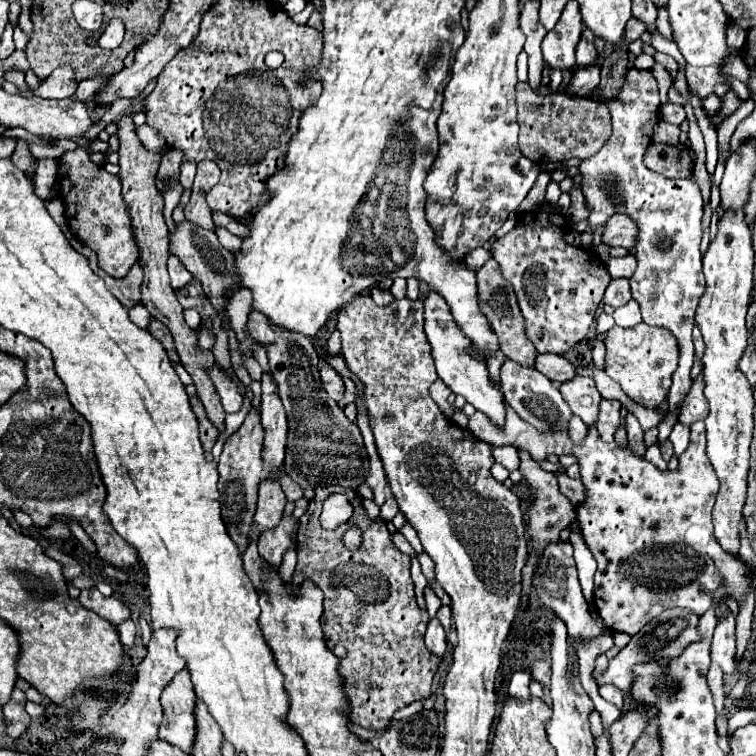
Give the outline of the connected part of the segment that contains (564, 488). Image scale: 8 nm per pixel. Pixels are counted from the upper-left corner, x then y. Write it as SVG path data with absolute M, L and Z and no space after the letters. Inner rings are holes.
M565 472L559 474L559 490L571 500L571 504L579 506L585 500L585 486L581 480L569 478Z

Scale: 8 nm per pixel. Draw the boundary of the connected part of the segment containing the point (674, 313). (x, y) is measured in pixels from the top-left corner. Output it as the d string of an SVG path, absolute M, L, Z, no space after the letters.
M629 68L626 81L621 94L606 102L613 120L613 134L607 140L605 146L591 156L591 160L583 160L579 166L579 172L583 176L581 190L585 194L587 206L597 212L615 214L615 212L627 212L637 224L639 224L639 244L637 244L637 270L629 278L631 282L631 294L633 300L639 302L643 322L649 326L663 326L671 332L675 332L679 340L679 368L673 376L673 386L669 390L669 414L677 414L681 402L685 400L689 388L691 388L691 366L693 366L693 340L691 330L695 324L695 308L699 298L705 292L705 280L701 270L701 218L703 218L703 198L699 192L699 186L693 180L669 180L665 176L659 176L657 172L651 172L643 164L643 150L651 142L653 126L659 120L659 90L657 82L650 70Z

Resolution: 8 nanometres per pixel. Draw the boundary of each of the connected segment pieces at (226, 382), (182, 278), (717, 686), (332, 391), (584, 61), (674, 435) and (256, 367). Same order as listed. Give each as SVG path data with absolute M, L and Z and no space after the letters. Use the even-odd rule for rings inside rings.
M213 364L213 368L211 368L211 378L213 378L215 388L217 388L217 392L219 392L223 410L225 410L227 414L239 412L241 406L243 406L243 396L241 396L241 392L239 392L239 386L233 384L229 378L225 378L225 374L221 372L221 368L219 368L217 364Z
M169 256L169 276L171 276L171 286L175 290L185 288L193 280L191 272L187 272L187 268L183 264L179 264L177 256Z
M713 664L711 666L711 670L709 670L709 674L707 674L707 684L709 684L709 690L711 690L711 694L713 694L713 700L715 700L715 706L717 706L717 712L719 714L723 714L723 710L725 710L725 692L723 692L723 670L717 666L717 664Z
M321 364L321 382L323 382L323 388L327 390L327 394L333 398L333 400L341 400L343 394L345 394L345 384L341 380L341 376L327 364Z
M585 28L583 40L577 48L577 66L579 68L587 68L587 66L597 64L597 50L593 46L593 40L595 40L595 36L591 36L591 30Z
M677 422L677 424L673 426L673 430L671 430L669 440L671 440L671 444L673 444L675 456L681 456L681 454L687 450L687 446L689 446L689 426Z
M245 357L244 365L253 381L261 381L263 370L255 358Z

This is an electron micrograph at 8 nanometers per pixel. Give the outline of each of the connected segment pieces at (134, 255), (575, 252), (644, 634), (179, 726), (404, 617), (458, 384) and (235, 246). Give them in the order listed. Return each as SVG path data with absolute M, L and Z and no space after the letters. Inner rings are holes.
M77 146L75 150L67 150L61 158L57 158L57 184L59 196L65 202L67 226L73 236L97 254L99 266L109 276L123 278L139 260L139 244L131 228L129 206L121 196L119 174L109 174L101 164L91 162L89 152Z
M541 204L525 212L511 232L491 244L491 256L501 266L503 278L515 288L527 336L539 354L565 354L587 336L611 280L593 250L565 242L565 234L571 228L573 224L567 216L555 212L553 206Z
M673 608L673 610L663 612L661 616L657 616L657 618L651 620L649 624L645 624L645 626L641 628L641 632L635 634L635 636L631 638L631 642L609 662L607 672L605 672L603 676L599 676L599 684L611 682L611 684L619 686L623 692L627 692L627 690L633 686L633 682L637 680L637 674L633 672L633 668L635 668L637 664L653 662L653 658L657 660L659 666L661 666L661 662L667 664L671 658L679 656L687 645L699 641L699 634L697 634L697 630L695 630L697 620L699 620L699 616L695 616L691 610Z
M183 668L175 680L163 690L163 728L159 728L159 738L191 754L197 736L195 720L195 692L191 692L191 680L187 668Z
M319 486L307 512L299 518L297 568L293 582L297 586L309 578L323 590L323 630L327 646L341 658L347 696L351 698L351 720L373 732L385 730L397 710L419 698L429 698L433 676L441 664L441 658L429 652L423 642L429 614L417 606L409 560L407 554L393 546L385 522L381 518L369 520L355 490ZM335 492L349 498L353 516L343 526L325 530L319 524L321 504ZM351 526L363 530L363 546L357 552L347 550L341 542L343 532Z
M429 292L429 296L423 300L423 306L425 306L425 334L427 334L427 342L431 344L431 352L433 352L433 358L435 358L439 378L455 394L463 396L477 410L485 412L491 418L491 422L503 424L503 420L505 420L503 394L489 380L489 372L487 372L485 362L475 362L471 358L471 354L467 354L467 344L469 342L459 332L459 328L455 328L455 322L451 320L451 312L449 312L449 306L443 300L443 296L439 296L437 292Z
M215 228L215 234L217 234L217 238L219 238L219 242L221 242L221 246L225 248L225 250L229 250L231 254L239 254L242 239L237 238L237 236L233 236L229 230L225 230L225 228Z

